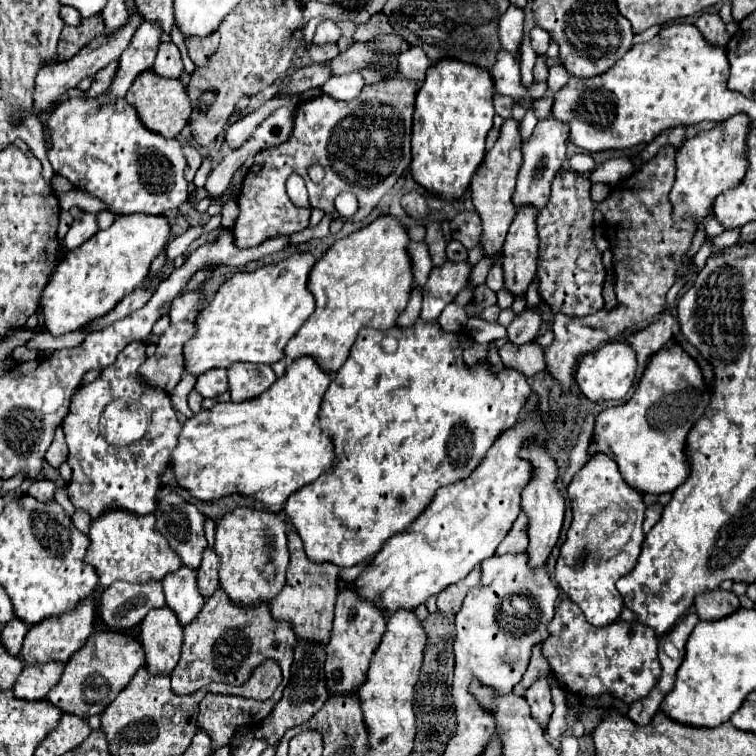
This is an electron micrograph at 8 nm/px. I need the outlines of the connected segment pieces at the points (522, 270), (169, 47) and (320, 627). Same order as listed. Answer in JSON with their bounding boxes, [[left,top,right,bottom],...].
[[503,207,537,297],[153,43,183,77],[271,531,339,645]]

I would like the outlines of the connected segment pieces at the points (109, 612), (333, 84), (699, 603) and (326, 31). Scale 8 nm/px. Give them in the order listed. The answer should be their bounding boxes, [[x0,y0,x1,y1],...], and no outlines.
[[101,583,165,631],[323,71,363,101],[695,591,739,621],[313,21,341,45]]

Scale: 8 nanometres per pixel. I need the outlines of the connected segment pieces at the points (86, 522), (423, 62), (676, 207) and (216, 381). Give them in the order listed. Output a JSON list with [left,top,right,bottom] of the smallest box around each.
[[73,511,91,533],[399,47,431,81],[669,115,749,221],[195,369,229,397]]

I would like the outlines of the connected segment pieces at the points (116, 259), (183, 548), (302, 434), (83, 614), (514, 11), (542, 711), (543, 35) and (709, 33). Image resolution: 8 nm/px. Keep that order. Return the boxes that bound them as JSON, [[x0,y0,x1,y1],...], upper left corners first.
[[41,215,169,337],[155,491,207,569],[169,357,333,507],[21,601,93,663],[499,5,523,59],[525,673,553,731],[529,27,549,55],[695,13,729,47]]

